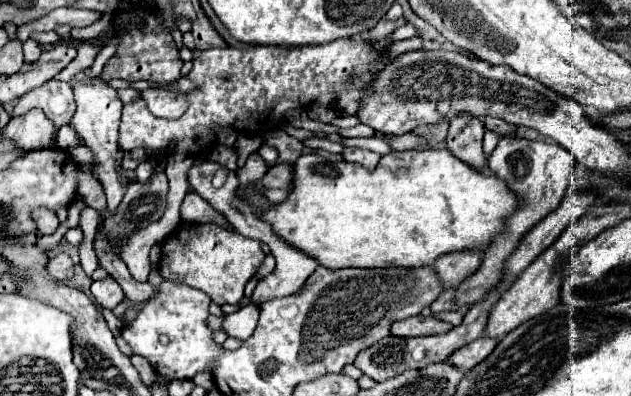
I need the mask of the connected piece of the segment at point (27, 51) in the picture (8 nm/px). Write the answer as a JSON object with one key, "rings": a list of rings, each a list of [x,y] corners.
{"rings":[[[30,37],[30,39],[24,43],[24,61],[26,61],[26,63],[32,63],[32,61],[36,61],[36,57],[40,57],[40,53],[42,53],[40,43]]]}

